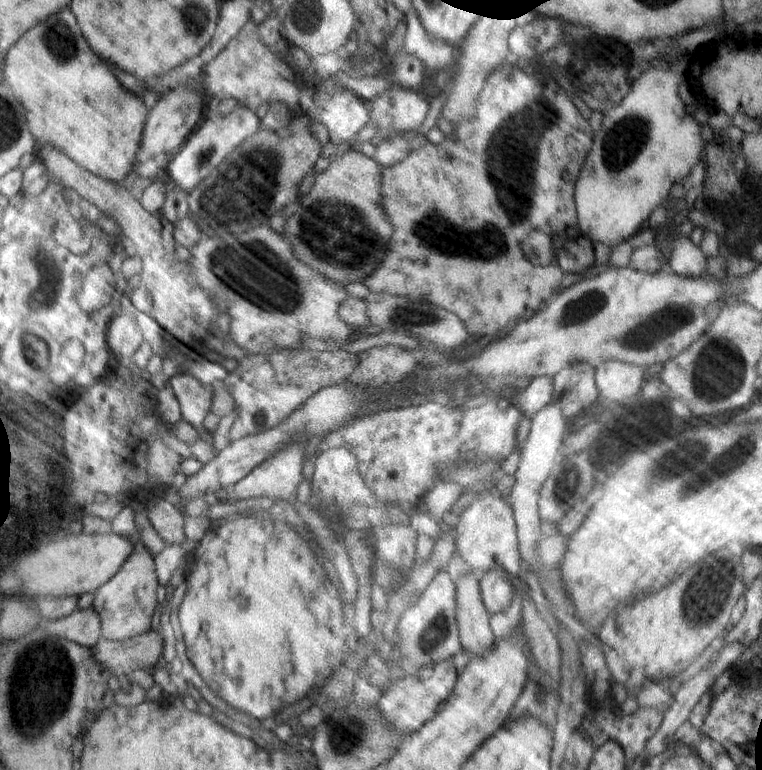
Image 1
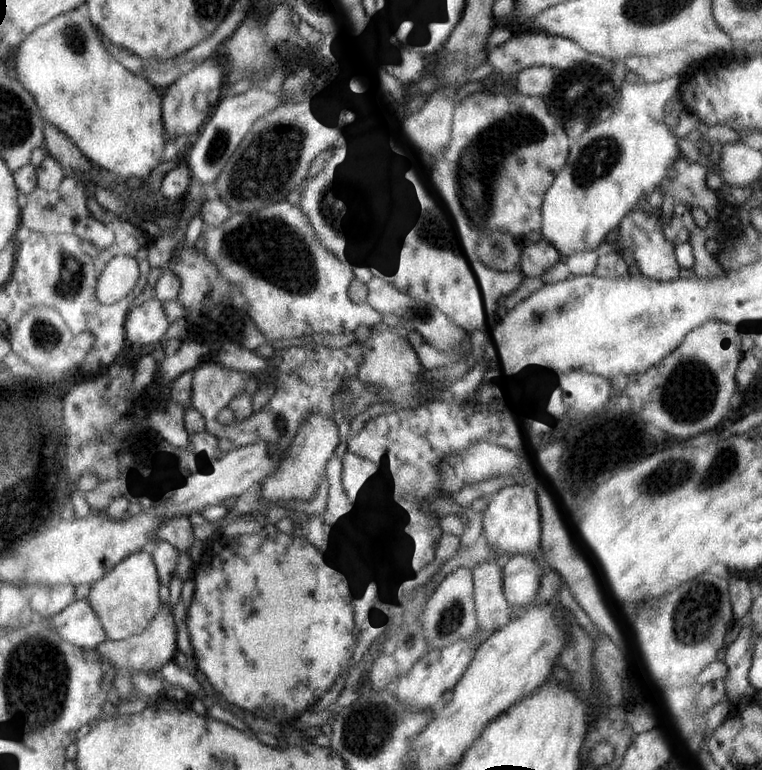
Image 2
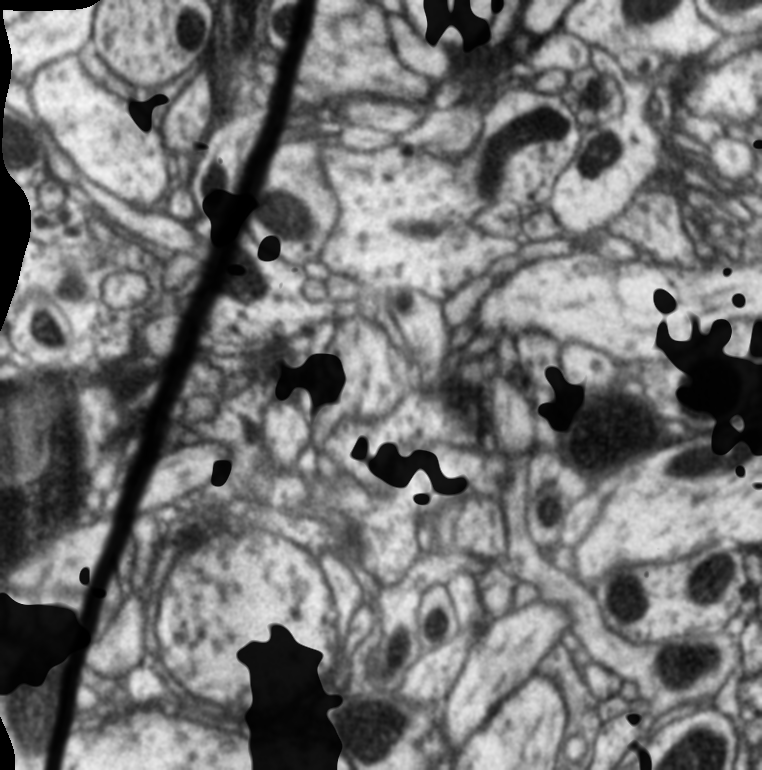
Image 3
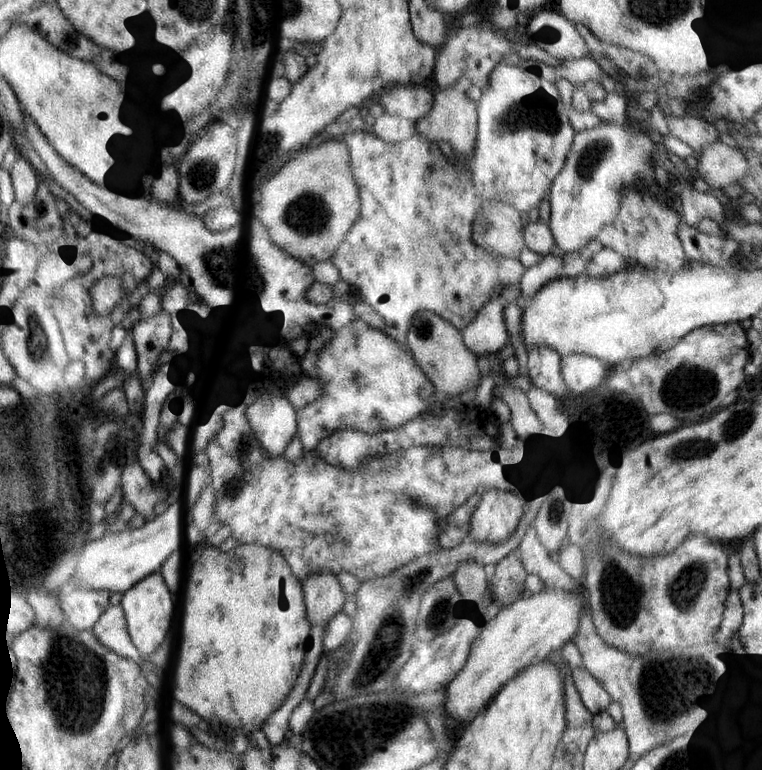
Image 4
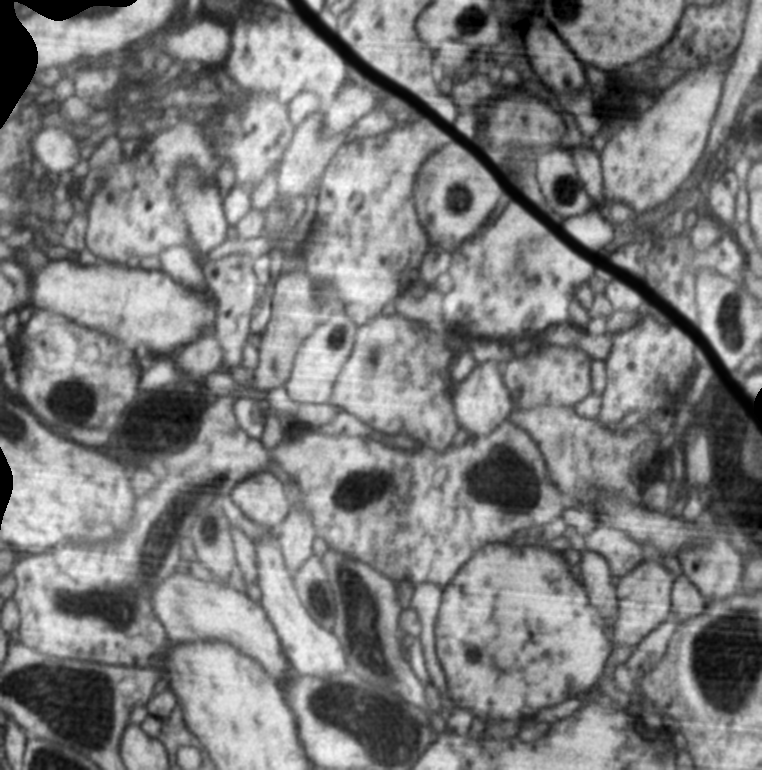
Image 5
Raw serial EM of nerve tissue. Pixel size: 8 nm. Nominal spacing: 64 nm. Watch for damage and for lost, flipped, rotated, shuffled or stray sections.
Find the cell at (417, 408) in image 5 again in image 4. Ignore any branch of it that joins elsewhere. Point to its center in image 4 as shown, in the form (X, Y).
(372, 387)

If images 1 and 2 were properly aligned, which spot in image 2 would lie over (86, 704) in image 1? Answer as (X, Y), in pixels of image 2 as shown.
(81, 711)

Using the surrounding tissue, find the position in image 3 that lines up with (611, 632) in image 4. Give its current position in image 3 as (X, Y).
(619, 623)

